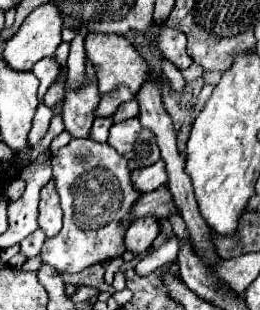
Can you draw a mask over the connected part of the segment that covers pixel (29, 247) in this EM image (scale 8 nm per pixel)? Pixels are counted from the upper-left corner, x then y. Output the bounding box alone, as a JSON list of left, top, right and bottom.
[20,229,46,257]

